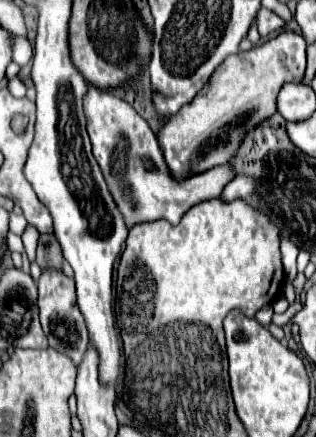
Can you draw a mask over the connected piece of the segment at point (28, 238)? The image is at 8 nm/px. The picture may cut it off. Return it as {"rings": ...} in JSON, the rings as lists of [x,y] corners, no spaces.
{"rings":[[[28,224],[26,226],[26,230],[24,230],[24,234],[22,234],[22,242],[24,242],[24,248],[26,248],[26,254],[28,254],[28,258],[30,258],[30,262],[36,258],[36,244],[38,244],[38,232],[36,232],[36,228],[32,226],[32,224]]]}

